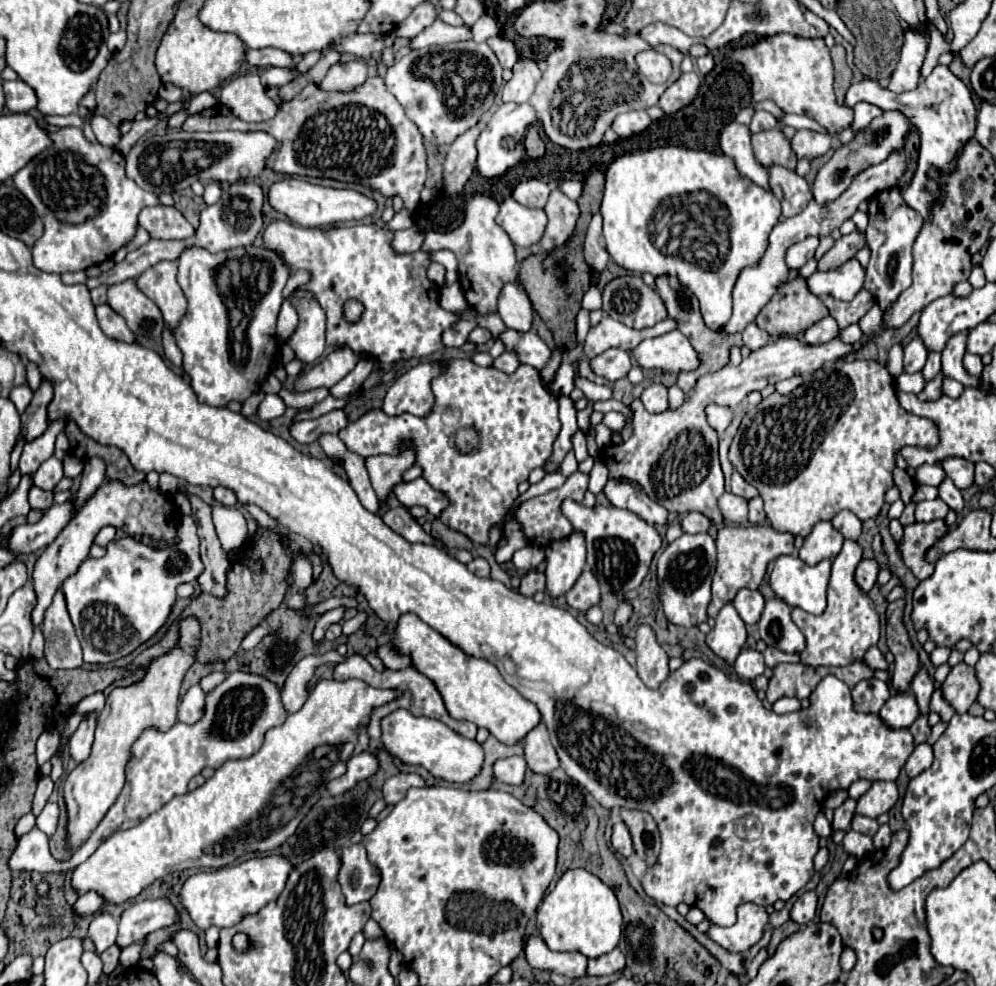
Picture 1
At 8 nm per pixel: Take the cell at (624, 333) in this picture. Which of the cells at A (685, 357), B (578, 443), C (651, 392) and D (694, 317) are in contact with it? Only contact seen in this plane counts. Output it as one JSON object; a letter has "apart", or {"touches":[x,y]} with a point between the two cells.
{"A":{"touches":[652,337]},"B":"apart","C":"apart","D":{"touches":[673,321]}}

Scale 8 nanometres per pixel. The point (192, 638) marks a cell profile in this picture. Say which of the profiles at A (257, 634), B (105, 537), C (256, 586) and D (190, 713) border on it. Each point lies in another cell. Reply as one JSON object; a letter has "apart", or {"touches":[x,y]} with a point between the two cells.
{"A":"apart","B":"apart","C":{"touches":[199,636]},"D":{"touches":[177,708]}}

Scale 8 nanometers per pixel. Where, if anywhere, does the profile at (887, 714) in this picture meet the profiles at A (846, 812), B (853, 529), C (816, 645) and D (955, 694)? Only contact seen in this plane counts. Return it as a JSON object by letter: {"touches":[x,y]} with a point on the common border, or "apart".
{"A":"apart","B":"apart","C":"apart","D":"apart"}

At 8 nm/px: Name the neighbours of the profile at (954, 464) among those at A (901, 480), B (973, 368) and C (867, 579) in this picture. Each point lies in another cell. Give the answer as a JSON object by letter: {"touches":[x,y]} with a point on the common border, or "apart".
{"A":"apart","B":"apart","C":"apart"}

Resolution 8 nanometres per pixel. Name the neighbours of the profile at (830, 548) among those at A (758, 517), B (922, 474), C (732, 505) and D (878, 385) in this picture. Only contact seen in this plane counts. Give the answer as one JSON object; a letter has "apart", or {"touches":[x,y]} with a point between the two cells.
{"A":"apart","B":"apart","C":"apart","D":{"touches":[814,525]}}

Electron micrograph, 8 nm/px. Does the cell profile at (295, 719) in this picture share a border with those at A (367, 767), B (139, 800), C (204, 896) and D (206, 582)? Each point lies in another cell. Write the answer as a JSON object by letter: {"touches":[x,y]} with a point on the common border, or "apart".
{"A":{"touches":[345,769]},"B":{"touches":[127,828]},"C":{"touches":[216,868]},"D":"apart"}

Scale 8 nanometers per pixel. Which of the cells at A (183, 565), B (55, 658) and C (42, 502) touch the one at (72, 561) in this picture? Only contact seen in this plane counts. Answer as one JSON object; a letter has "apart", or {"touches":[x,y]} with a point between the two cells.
{"A":{"touches":[74,573]},"B":{"touches":[48,607]},"C":"apart"}

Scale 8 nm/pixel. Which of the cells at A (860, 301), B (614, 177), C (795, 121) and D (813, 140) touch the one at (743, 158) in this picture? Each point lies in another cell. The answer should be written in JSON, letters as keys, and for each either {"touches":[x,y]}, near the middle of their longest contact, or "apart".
{"A":"apart","B":{"touches":[744,175]},"C":"apart","D":"apart"}

